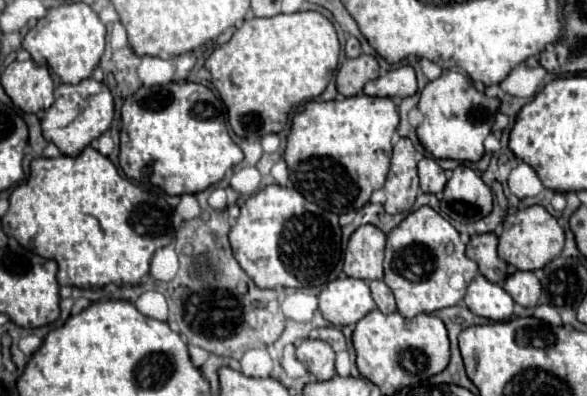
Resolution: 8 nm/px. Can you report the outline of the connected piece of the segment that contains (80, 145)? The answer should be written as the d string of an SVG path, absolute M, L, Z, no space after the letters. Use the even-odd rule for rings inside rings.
M85 78L79 84L61 84L55 90L55 102L41 120L43 136L47 142L53 142L63 154L77 156L83 152L85 146L89 146L95 138L99 138L103 132L111 128L115 114L113 106L113 96L103 82Z

